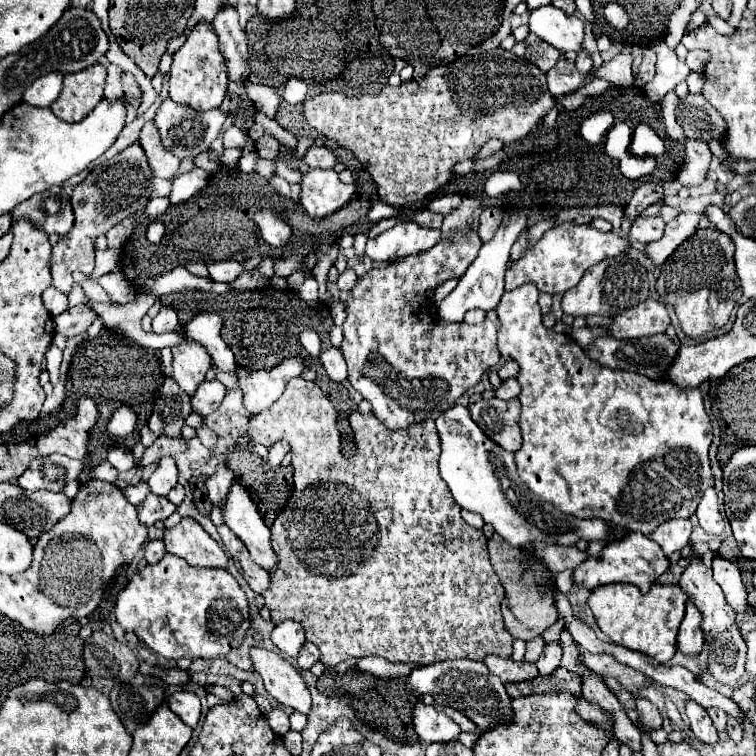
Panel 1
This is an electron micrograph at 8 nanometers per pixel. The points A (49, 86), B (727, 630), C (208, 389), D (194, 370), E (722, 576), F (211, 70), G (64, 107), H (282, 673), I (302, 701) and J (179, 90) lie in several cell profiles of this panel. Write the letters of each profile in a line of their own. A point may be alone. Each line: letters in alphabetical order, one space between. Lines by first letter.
A
B
C
D
E
F J
G
H I

